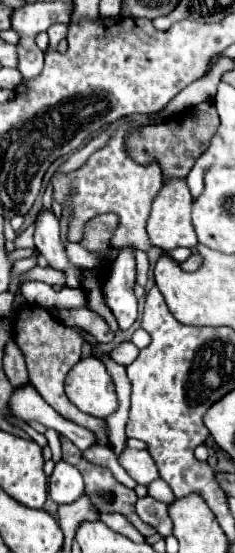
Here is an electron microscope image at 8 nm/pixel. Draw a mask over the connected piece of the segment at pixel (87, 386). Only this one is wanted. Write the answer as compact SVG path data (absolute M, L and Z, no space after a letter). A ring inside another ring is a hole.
M91 356L79 360L65 378L67 398L95 418L107 418L117 410L117 394L105 364Z

